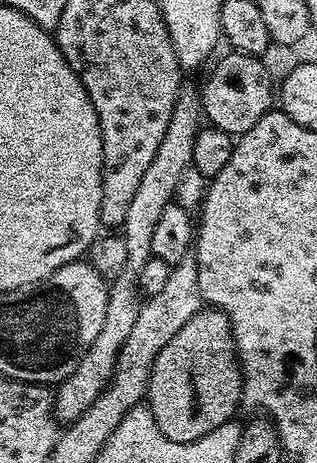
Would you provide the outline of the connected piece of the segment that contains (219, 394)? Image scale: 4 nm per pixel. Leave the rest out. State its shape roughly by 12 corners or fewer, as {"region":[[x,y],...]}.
{"region":[[205,306],[159,350],[147,407],[171,442],[238,415],[231,322]]}

